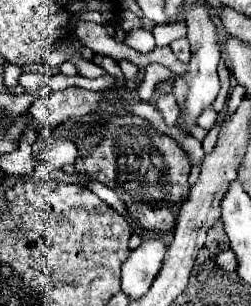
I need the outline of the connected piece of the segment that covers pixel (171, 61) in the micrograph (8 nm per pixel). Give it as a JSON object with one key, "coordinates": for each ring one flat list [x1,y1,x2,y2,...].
{"coordinates":[[161,47,161,49,151,51,151,63,153,63,153,61,169,67,175,75,179,75,179,73,183,73,183,69,187,69,187,65,181,63,181,61,173,55,173,51,171,51,169,47]]}

